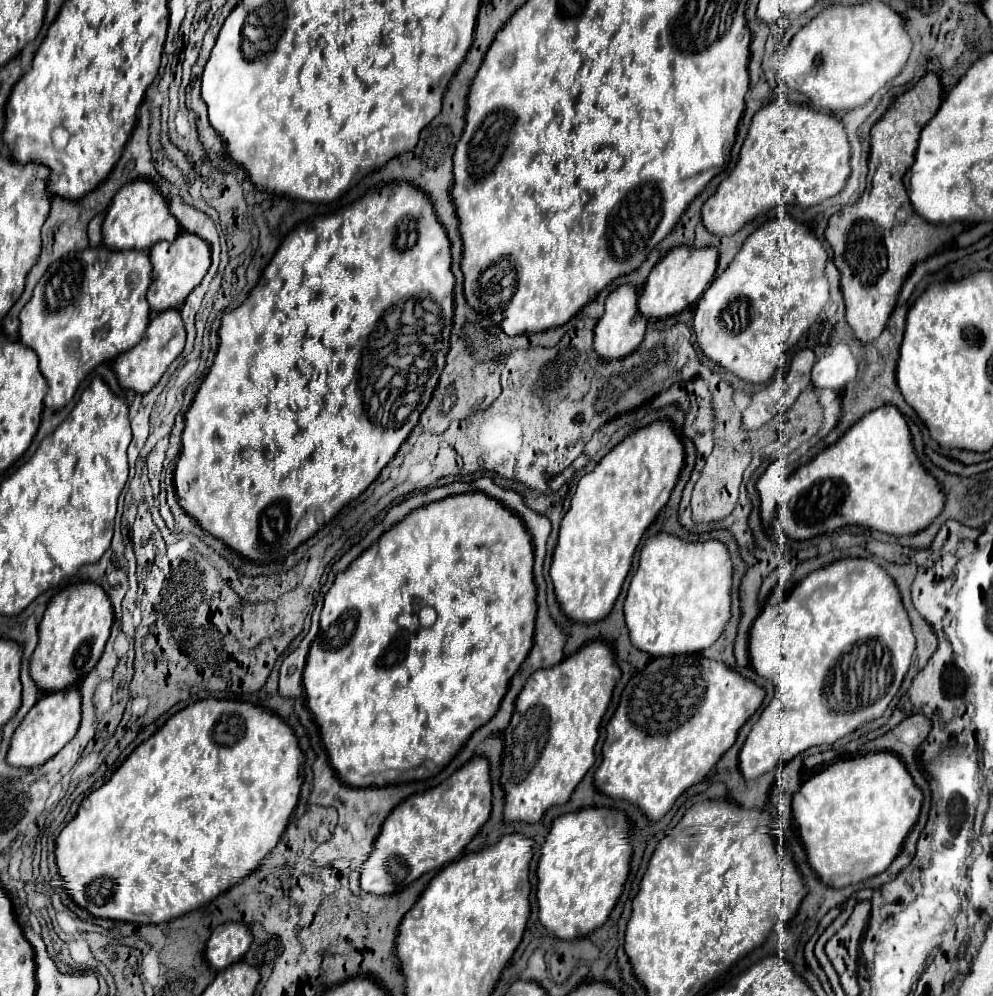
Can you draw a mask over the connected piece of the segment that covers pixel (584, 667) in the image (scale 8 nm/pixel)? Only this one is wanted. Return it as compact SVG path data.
M589 642L557 666L535 670L527 678L521 694L517 696L513 718L505 728L505 750L501 760L501 786L505 790L503 822L539 822L547 808L569 800L595 762L593 748L599 738L599 724L619 678L621 672L605 642Z

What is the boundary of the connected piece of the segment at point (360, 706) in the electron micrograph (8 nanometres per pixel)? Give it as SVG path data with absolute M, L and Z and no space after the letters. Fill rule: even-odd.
M467 492L467 494L443 498L439 502L431 502L423 508L413 510L391 530L387 530L371 548L367 548L357 560L353 560L347 570L337 574L331 590L325 596L325 604L321 612L321 628L317 638L313 640L305 664L303 686L305 686L307 708L313 714L315 722L319 724L319 732L337 778L341 778L341 782L345 782L347 786L357 786L357 788L391 786L391 784L429 778L431 776L429 770L425 770L423 766L427 762L435 766L449 764L451 758L459 752L459 748L467 742L467 738L481 724L485 724L489 718L495 716L499 702L507 692L507 684L511 676L519 670L519 666L523 664L525 656L533 646L535 610L537 604L535 604L535 582L533 582L533 544L529 532L525 530L521 518L517 518L511 510L507 510L503 504L489 498L487 494ZM423 606L433 606L437 612L437 622L429 628L423 628L419 624L419 610ZM385 770L401 770L409 774L383 774Z

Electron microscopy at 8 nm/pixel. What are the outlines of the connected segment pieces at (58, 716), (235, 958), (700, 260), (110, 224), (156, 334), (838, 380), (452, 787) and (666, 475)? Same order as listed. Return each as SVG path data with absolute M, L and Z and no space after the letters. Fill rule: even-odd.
M71 686L69 690L61 690L57 694L41 696L37 704L27 712L23 722L17 726L7 752L7 764L17 768L41 766L75 736L79 722L81 722L81 694L75 686Z
M225 922L213 930L207 942L205 958L215 970L225 970L227 966L239 962L249 946L249 928L243 922Z
M679 246L679 248L673 248L671 252L667 252L667 256L657 262L657 266L651 270L651 274L645 282L645 288L637 302L639 314L645 318L667 318L667 316L673 316L673 314L685 310L691 304L695 304L715 278L717 258L719 258L719 254L715 248L699 250L699 248Z
M133 180L125 184L113 198L103 220L103 244L109 246L109 250L149 250L161 240L171 242L179 232L179 222L169 212L169 204L149 180Z
M163 310L163 312L159 312L149 322L143 340L135 348L131 348L131 350L123 352L121 356L117 356L113 368L115 368L119 384L123 388L129 388L129 390L135 390L139 394L145 394L145 390L151 390L161 380L161 376L169 368L169 364L181 354L183 344L185 344L185 328L183 328L179 310Z
M837 344L829 354L819 358L811 370L811 384L819 390L831 388L841 392L857 376L857 360L847 344Z
M473 756L467 764L463 764L457 772L453 772L445 782L441 782L439 786L435 786L435 788L431 788L431 790L427 790L427 792L423 792L423 794L413 794L413 796L409 796L405 802L401 802L391 814L389 814L389 818L385 818L385 822L383 822L383 828L381 828L381 834L377 836L377 842L375 842L375 846L373 846L373 852L369 854L369 858L363 862L363 866L361 866L361 888L365 890L365 892L371 892L371 894L393 894L393 892L401 892L407 884L411 884L413 880L417 880L421 874L425 874L425 872L429 872L429 870L439 870L439 868L443 868L445 864L449 864L449 862L453 862L453 860L457 860L461 854L463 854L463 848L471 842L471 838L479 832L479 828L489 820L489 814L491 814L491 780L489 780L489 762L487 762L487 758L483 758L483 756Z
M657 420L625 436L625 440L617 444L597 464L593 472L585 474L579 480L575 496L571 500L571 508L561 522L559 540L551 562L551 580L555 584L557 602L567 618L571 618L573 622L593 624L603 620L613 610L613 604L629 574L635 548L645 530L649 528L649 524L659 514L659 510L667 504L669 494L679 478L681 466L683 466L683 446L679 438L673 434L669 422Z

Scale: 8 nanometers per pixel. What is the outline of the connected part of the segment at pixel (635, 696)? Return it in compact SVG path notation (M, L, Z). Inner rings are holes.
M685 654L685 656L673 656L673 658L671 658L671 656L669 656L669 658L653 658L653 660L645 666L645 670L637 672L637 674L627 682L627 686L625 686L625 690L623 690L623 694L621 694L621 702L619 702L613 718L611 718L609 724L607 724L607 738L605 738L605 744L603 744L603 762L601 762L601 766L597 768L595 778L593 778L595 788L601 790L603 794L611 796L611 798L621 798L621 800L627 800L627 802L639 806L639 810L641 810L643 814L647 814L647 818L653 820L653 822L661 820L661 818L673 808L675 800L677 800L687 788L691 788L693 784L701 782L701 780L711 772L711 768L717 764L717 760L733 746L739 728L749 720L751 714L755 714L755 710L757 710L757 708L761 706L761 702L763 702L763 696L765 696L763 688L759 688L759 686L753 684L751 680L743 678L741 674L729 670L723 662L709 660L709 658L703 658L703 656L697 656L697 654Z

